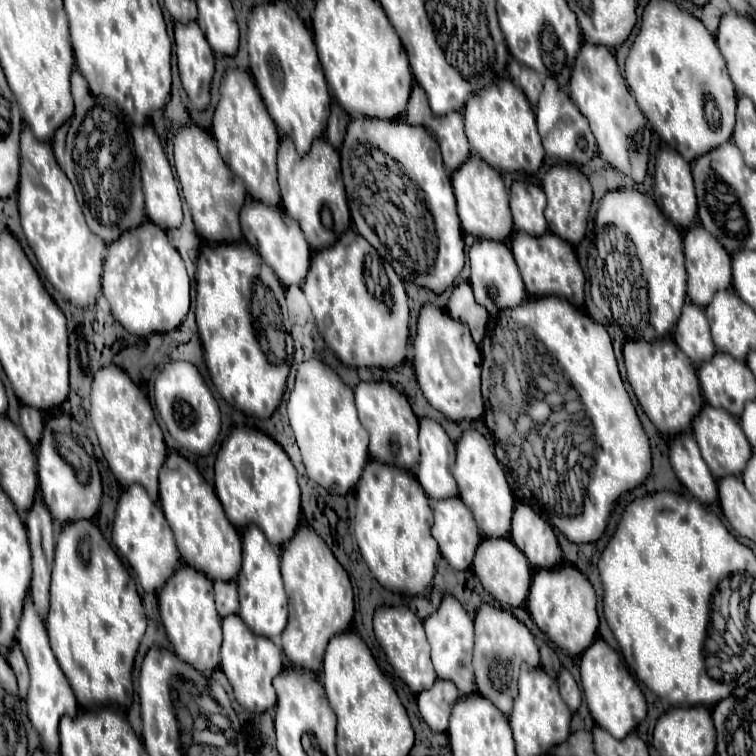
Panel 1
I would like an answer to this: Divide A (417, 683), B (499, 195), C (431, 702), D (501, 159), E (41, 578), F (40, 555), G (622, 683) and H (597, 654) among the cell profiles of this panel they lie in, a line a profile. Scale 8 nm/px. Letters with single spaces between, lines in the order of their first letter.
A
B
C
D
E F
G H

